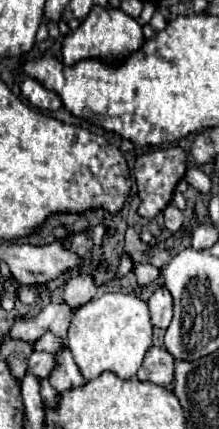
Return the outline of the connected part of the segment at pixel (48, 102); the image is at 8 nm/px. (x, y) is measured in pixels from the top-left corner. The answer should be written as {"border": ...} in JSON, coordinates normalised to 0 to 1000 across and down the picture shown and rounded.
{"border":[[[119,182],[100,196],[91,196],[91,210],[100,210],[100,224],[174,256],[192,261],[247,261],[283,247],[283,233],[256,214],[201,205],[174,186],[155,182]]]}

